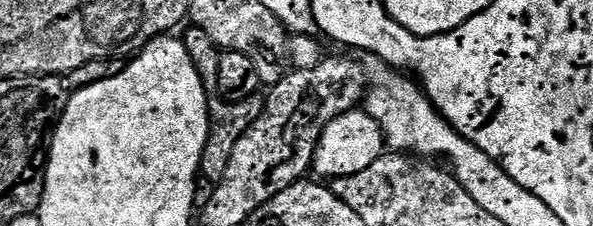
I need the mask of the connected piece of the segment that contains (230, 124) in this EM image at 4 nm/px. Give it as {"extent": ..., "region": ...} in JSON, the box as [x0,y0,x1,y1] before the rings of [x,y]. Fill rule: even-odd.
{"extent":[183,25,266,184],"region":[[[190,25],[188,29],[189,31],[183,34],[187,54],[191,56],[191,62],[195,64],[209,94],[209,139],[203,148],[200,176],[219,184],[223,180],[223,172],[227,172],[227,164],[231,160],[231,152],[235,152],[235,144],[239,144],[247,128],[251,128],[251,124],[259,120],[265,107],[266,95],[258,92],[246,102],[226,102],[219,92],[219,60],[222,51],[215,44],[215,40],[211,40],[211,36],[203,32],[203,28]]]}

